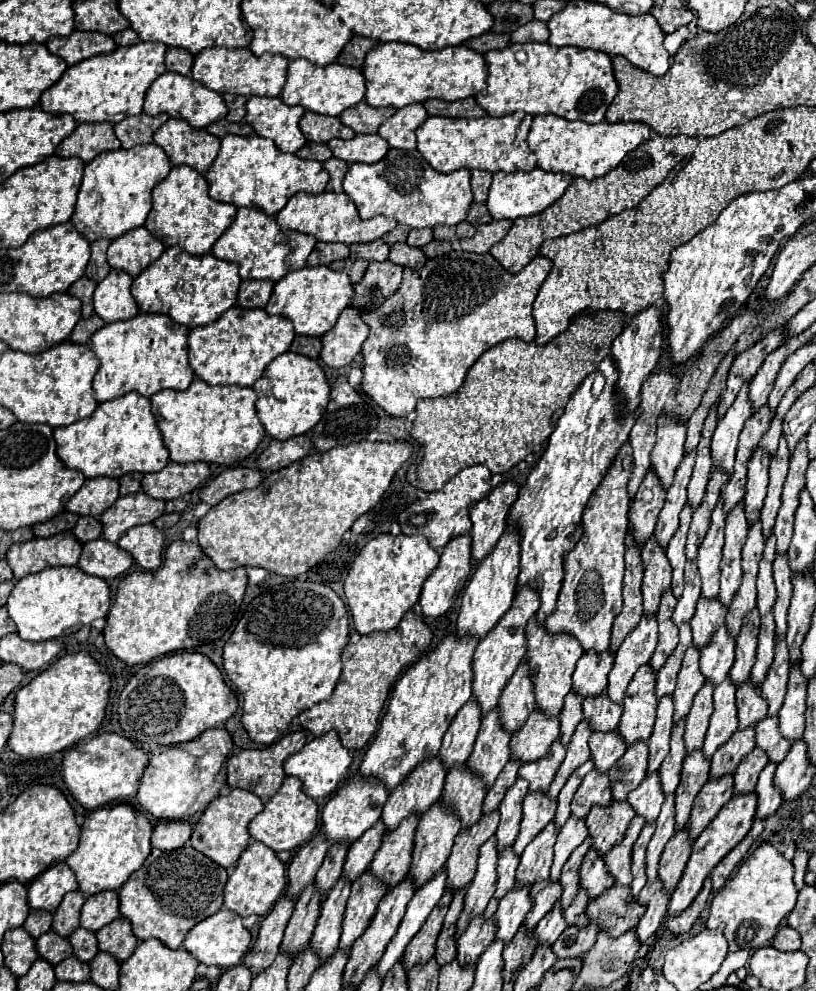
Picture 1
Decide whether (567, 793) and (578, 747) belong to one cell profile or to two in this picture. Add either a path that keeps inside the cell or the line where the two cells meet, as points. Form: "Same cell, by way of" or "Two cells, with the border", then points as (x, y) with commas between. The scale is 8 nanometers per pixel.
Two cells, with the border (557, 799), (571, 772), (577, 770), (578, 767), (581, 767), (591, 758)

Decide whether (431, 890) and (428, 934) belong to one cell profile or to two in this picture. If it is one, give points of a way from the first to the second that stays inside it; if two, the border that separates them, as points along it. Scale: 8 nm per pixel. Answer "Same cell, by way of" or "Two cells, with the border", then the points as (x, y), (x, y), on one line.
Two cells, with the border (402, 958), (406, 945), (410, 943), (414, 935), (418, 934), (418, 931), (420, 931), (428, 915), (430, 915), (438, 901), (442, 898), (447, 887)

